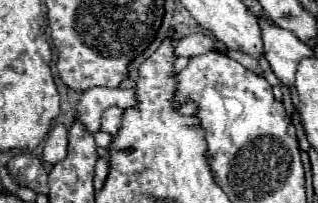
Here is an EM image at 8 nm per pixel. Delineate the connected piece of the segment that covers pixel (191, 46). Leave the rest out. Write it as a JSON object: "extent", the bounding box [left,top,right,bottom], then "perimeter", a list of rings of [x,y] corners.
{"extent":[175,34,213,58],"perimeter":[[[189,34],[175,44],[175,54],[185,58],[205,54],[209,50],[213,50],[213,40],[207,34]]]}

